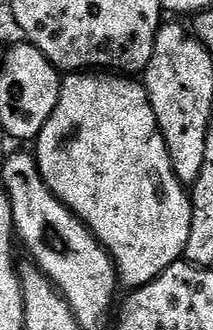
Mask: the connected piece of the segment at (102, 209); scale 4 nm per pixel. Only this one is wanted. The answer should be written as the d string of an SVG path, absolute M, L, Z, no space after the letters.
M68 73L60 80L60 96L54 113L50 113L50 121L42 129L42 133L34 140L34 154L36 164L40 167L40 175L46 181L46 185L53 193L71 209L73 213L94 233L94 237L108 250L108 256L116 264L116 274L125 288L135 289L145 287L150 281L154 281L170 265L181 262L184 259L186 241L190 241L190 217L192 216L192 200L185 184L178 181L178 177L172 168L170 153L166 149L166 141L160 132L158 121L154 117L154 109L150 105L148 91L143 82L136 83L132 77L125 77L120 73Z

